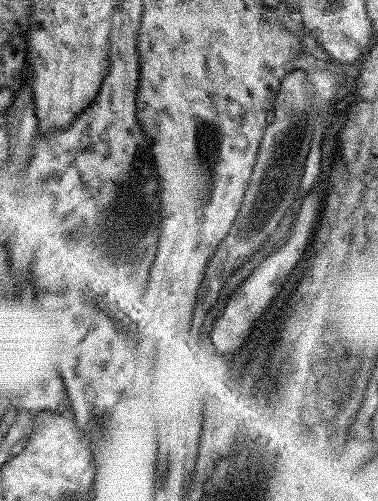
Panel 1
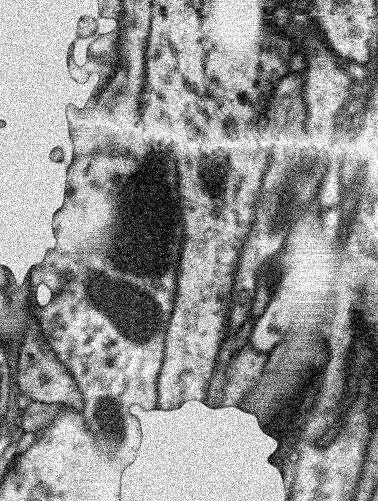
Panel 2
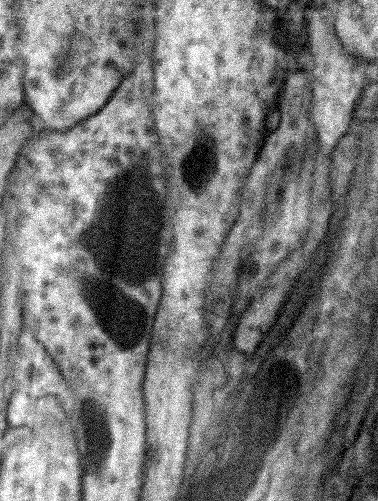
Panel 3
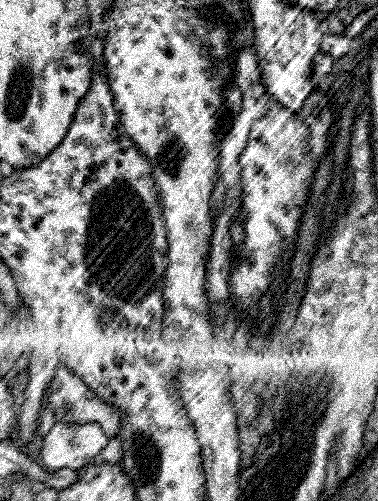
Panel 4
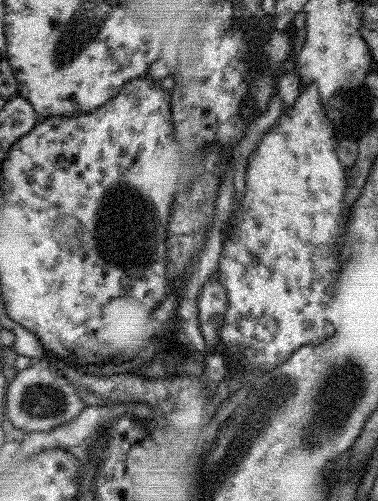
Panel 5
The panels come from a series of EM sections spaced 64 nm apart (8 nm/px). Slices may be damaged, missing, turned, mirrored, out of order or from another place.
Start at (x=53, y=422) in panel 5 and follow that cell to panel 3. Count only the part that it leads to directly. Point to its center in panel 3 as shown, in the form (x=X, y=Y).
(x=22, y=410)

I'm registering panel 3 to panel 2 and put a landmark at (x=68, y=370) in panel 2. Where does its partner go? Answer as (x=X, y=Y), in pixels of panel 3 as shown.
(x=55, y=365)

